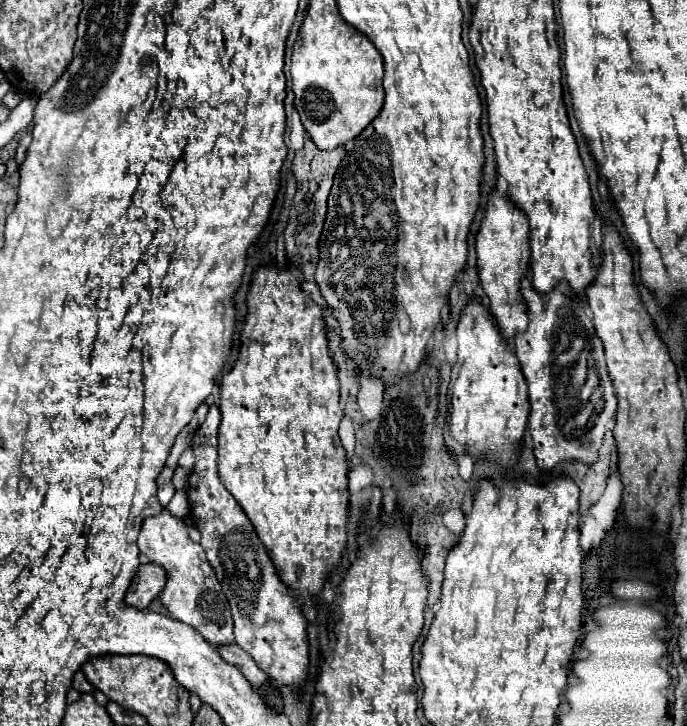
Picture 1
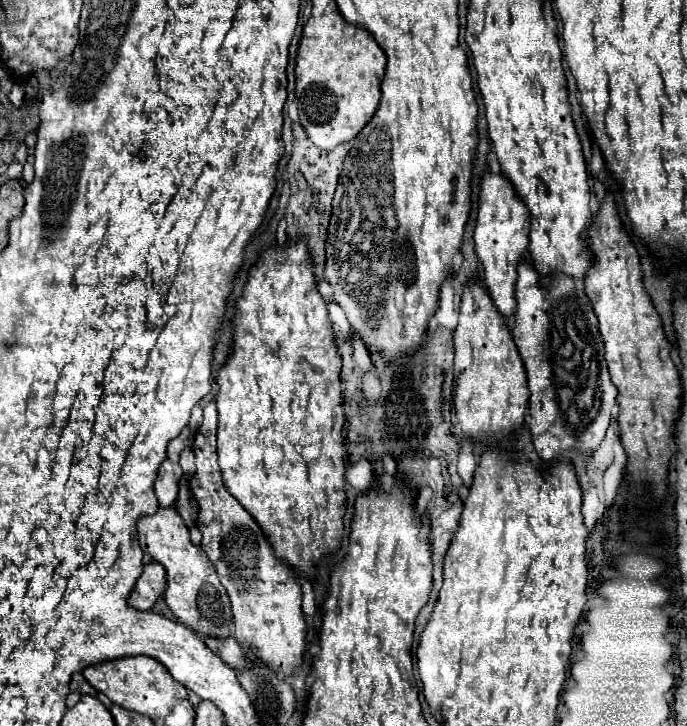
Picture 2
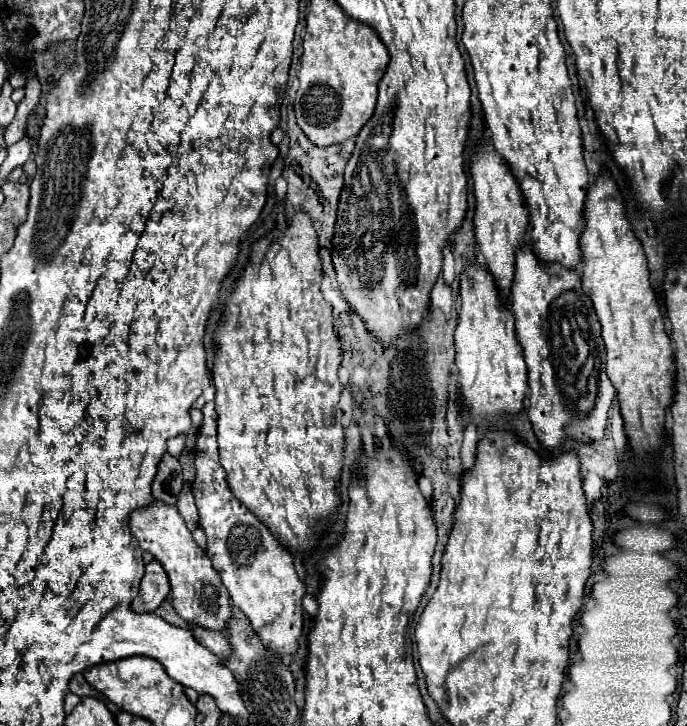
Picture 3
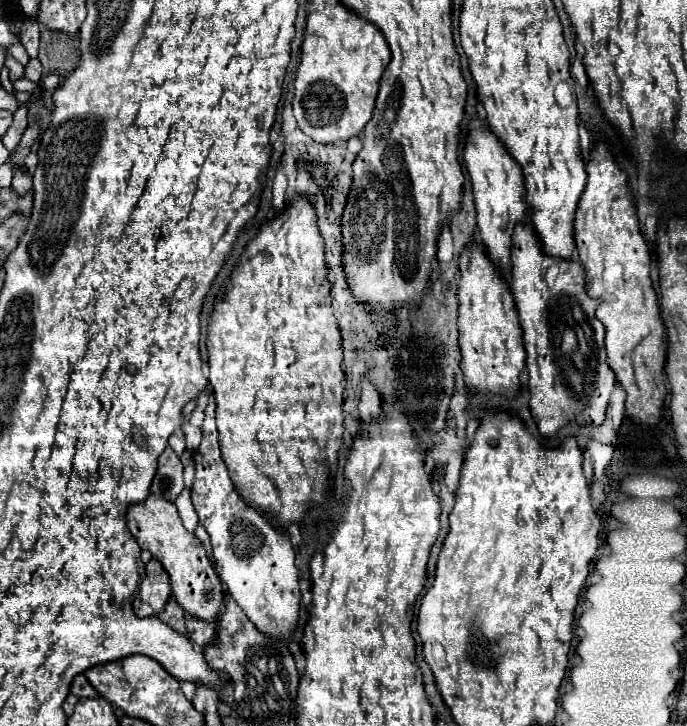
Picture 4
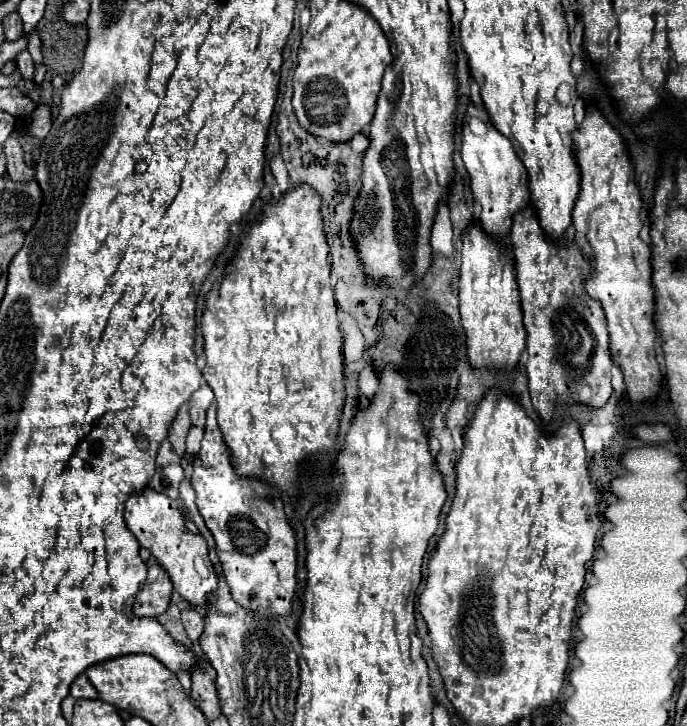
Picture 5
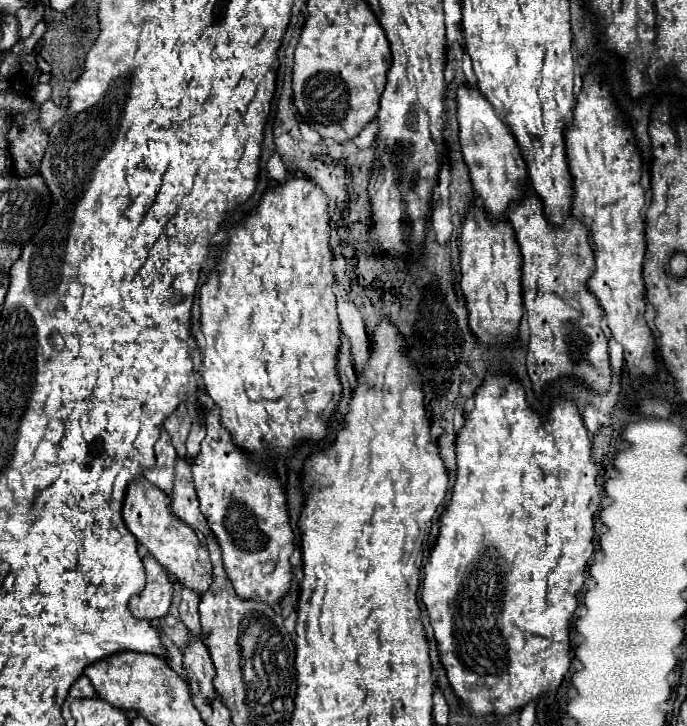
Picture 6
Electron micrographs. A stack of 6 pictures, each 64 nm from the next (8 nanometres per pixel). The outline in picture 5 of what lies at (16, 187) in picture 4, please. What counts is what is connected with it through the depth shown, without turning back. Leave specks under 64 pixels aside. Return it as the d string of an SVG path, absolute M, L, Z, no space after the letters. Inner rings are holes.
M20 118L18 126L14 128L14 132L10 134L9 138L3 145L3 152L6 155L6 170L10 174L10 178L14 182L20 182L20 184L26 184L34 178L34 168L26 164L24 160L24 150L22 150L22 144L18 140L20 136L20 128L24 124L24 118Z

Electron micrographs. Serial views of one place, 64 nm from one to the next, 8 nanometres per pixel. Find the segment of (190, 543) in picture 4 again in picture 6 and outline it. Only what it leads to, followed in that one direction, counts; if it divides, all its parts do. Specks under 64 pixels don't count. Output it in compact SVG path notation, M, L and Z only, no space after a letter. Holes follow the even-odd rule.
M140 478L128 486L122 516L128 530L170 572L170 576L174 576L176 582L184 588L192 588L194 592L198 592L198 596L202 598L212 584L212 564L208 558L208 550L198 540L196 532L176 514L172 514L170 498L164 496L164 492L160 492L158 488L152 488L148 480Z

